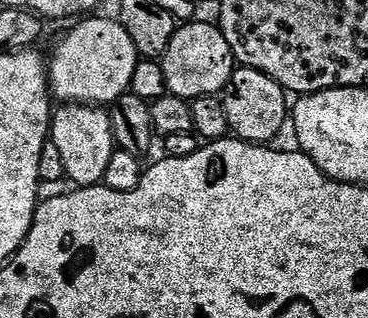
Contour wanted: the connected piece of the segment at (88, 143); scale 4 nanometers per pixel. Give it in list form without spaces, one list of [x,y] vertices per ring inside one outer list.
[[[69,104],[54,109],[51,117],[51,130],[49,142],[57,146],[57,151],[61,154],[61,162],[65,162],[65,177],[72,185],[81,188],[90,188],[98,185],[105,174],[105,166],[109,166],[109,158],[117,151],[115,135],[111,129],[111,117],[102,107],[90,104]]]

